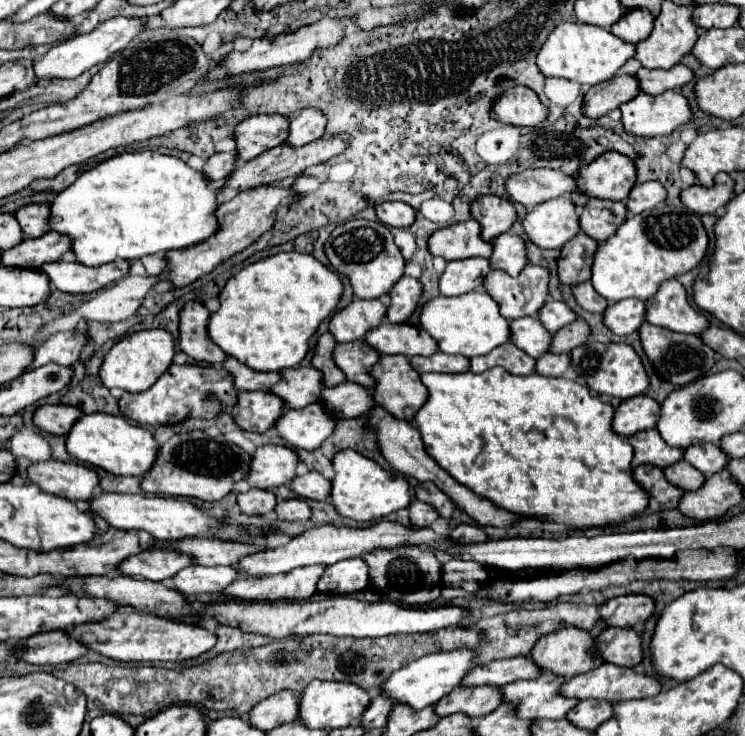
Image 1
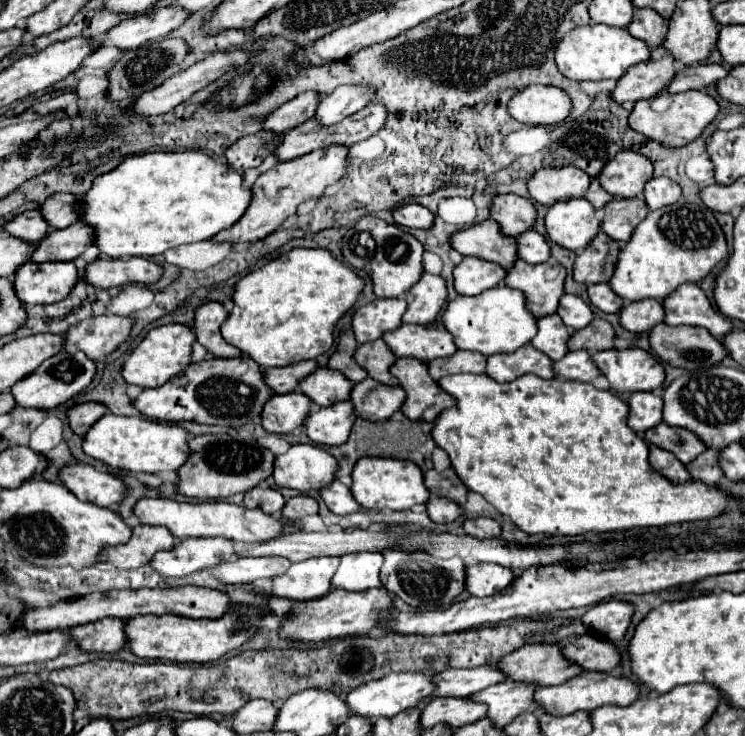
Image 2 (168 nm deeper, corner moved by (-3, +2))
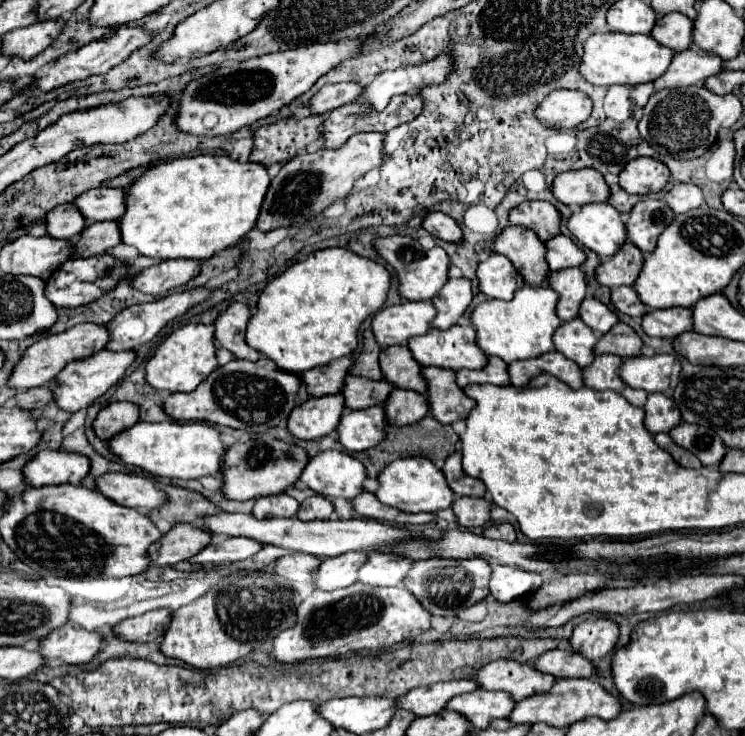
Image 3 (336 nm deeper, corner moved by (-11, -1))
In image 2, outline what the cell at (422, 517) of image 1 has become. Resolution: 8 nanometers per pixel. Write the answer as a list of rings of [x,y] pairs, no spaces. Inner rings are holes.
[[[431,497],[427,501],[427,513],[435,523],[453,523],[457,521],[465,511],[463,507],[455,505],[455,501],[445,497]]]

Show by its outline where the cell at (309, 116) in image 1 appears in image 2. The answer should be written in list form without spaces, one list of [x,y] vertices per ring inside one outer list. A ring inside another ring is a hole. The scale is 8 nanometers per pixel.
[[[341,85],[331,95],[325,95],[317,107],[315,117],[323,125],[335,125],[341,119],[357,113],[375,101],[375,87],[371,85]]]

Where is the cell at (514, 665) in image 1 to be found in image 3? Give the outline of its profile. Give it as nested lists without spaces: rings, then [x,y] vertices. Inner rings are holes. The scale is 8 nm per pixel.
[[[451,680],[451,682],[437,682],[431,686],[415,688],[409,694],[399,698],[399,706],[411,710],[417,716],[431,716],[441,712],[447,702],[459,694],[467,694],[477,690],[479,684],[475,680]]]

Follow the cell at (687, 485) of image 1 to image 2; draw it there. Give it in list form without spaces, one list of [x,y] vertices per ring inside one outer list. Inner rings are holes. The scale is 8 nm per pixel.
[[[707,449],[693,463],[687,465],[693,479],[699,479],[707,485],[717,485],[723,479],[723,471],[719,467],[719,451]]]

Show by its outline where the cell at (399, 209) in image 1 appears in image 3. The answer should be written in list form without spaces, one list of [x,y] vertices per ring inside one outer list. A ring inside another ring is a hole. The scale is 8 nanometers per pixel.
[[[427,212],[427,216],[423,218],[423,224],[421,224],[429,234],[441,238],[441,240],[447,240],[447,242],[461,242],[461,228],[459,224],[443,214],[443,212]]]

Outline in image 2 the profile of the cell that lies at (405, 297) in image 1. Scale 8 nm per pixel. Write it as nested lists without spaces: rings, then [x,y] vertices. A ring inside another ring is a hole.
[[[423,273],[419,283],[407,291],[407,311],[403,323],[429,325],[437,319],[447,301],[447,285],[441,275]]]

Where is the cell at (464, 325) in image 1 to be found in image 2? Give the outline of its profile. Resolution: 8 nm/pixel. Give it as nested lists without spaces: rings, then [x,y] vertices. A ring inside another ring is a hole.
[[[505,285],[489,289],[477,297],[457,297],[451,301],[443,313],[443,323],[455,337],[459,349],[479,351],[483,355],[513,353],[515,349],[527,345],[537,333],[537,319],[527,309],[527,299],[519,289],[509,289]]]

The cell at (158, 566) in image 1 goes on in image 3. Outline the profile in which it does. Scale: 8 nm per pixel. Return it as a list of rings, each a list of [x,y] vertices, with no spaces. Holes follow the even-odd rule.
[[[211,538],[211,542],[199,554],[195,554],[189,562],[199,564],[199,566],[207,566],[207,564],[215,566],[221,562],[239,562],[239,560],[245,560],[245,558],[251,558],[253,554],[257,554],[259,548],[261,548],[261,544],[251,538],[225,538],[225,540]]]

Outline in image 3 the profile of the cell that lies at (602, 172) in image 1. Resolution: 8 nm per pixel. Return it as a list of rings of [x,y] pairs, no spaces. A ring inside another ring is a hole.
[[[635,158],[619,174],[619,186],[629,194],[653,194],[661,192],[667,184],[669,170],[655,158]]]

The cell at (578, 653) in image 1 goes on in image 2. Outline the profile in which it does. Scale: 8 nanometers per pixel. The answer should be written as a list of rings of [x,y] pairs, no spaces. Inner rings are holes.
[[[523,645],[511,655],[505,655],[497,663],[497,669],[513,681],[535,683],[541,687],[565,683],[581,673],[579,665],[563,659],[557,645]]]

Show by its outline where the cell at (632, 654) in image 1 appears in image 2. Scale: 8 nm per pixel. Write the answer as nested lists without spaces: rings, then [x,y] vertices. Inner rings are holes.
[[[585,633],[567,641],[561,647],[561,653],[563,657],[567,657],[567,661],[579,665],[583,671],[607,673],[619,665],[617,649],[609,641],[603,641],[593,633]]]

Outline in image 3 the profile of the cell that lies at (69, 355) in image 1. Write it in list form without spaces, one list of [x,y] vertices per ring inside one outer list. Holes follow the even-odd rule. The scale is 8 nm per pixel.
[[[199,288],[195,292],[177,292],[177,294],[169,294],[165,298],[159,298],[155,302],[149,302],[149,304],[137,304],[137,306],[131,306],[127,310],[121,310],[105,328],[109,332],[109,342],[105,346],[105,350],[111,350],[111,352],[123,352],[123,350],[135,350],[139,348],[141,344],[153,340],[159,330],[173,318],[185,314],[191,306],[199,304],[201,300],[205,300],[209,296],[209,290],[207,288]]]

